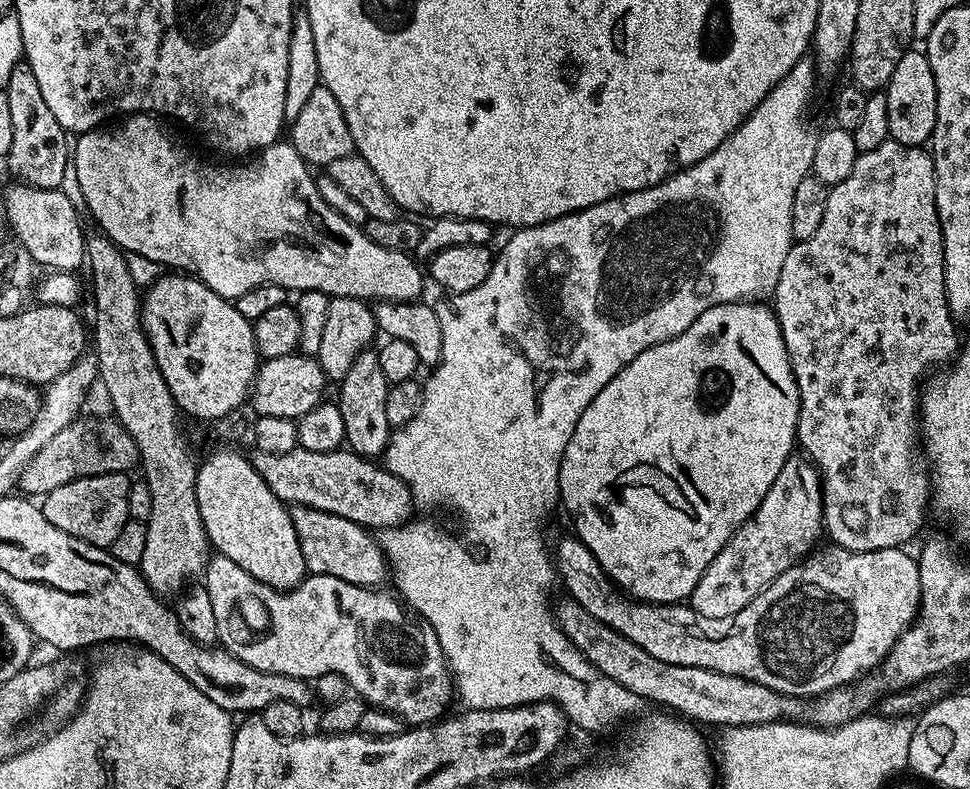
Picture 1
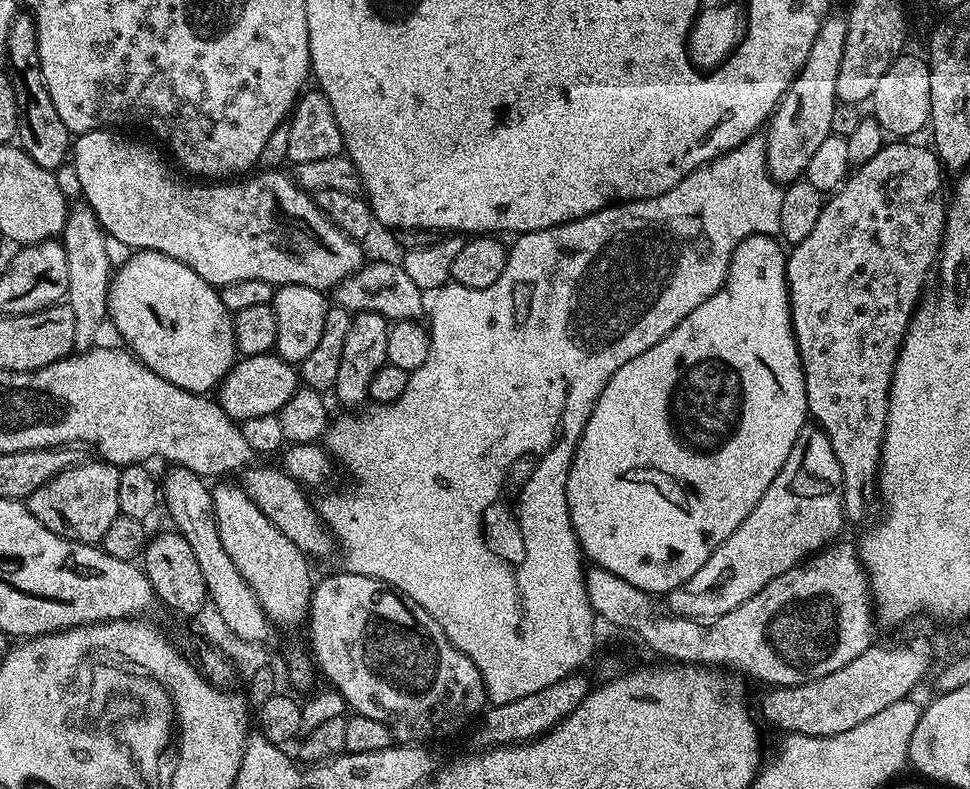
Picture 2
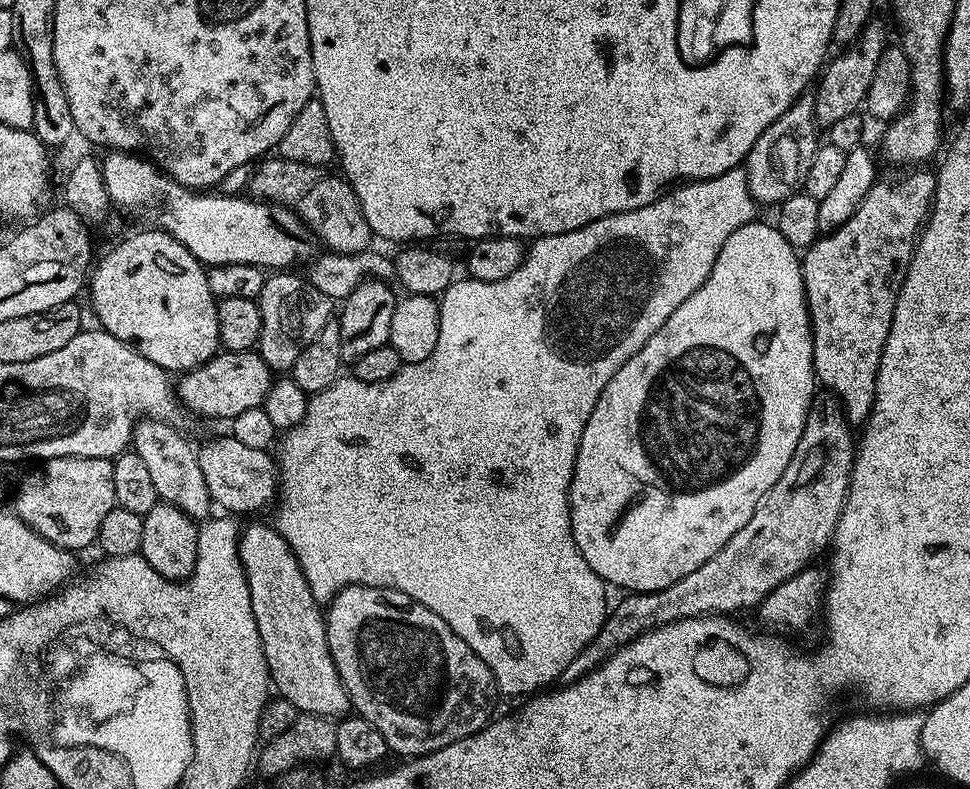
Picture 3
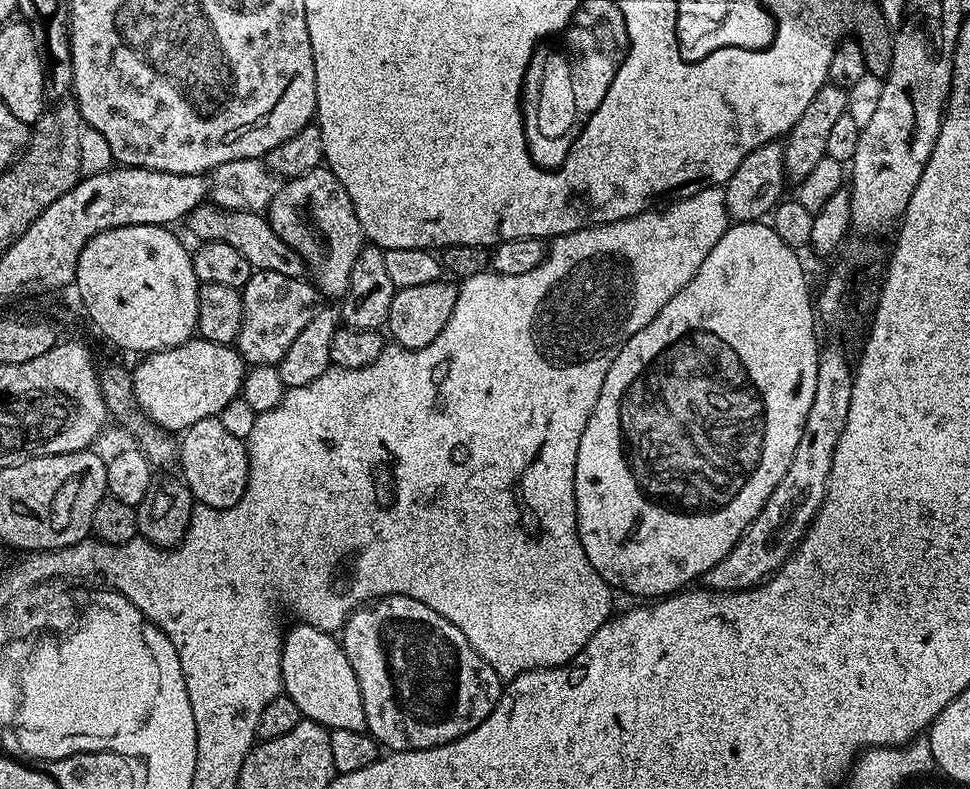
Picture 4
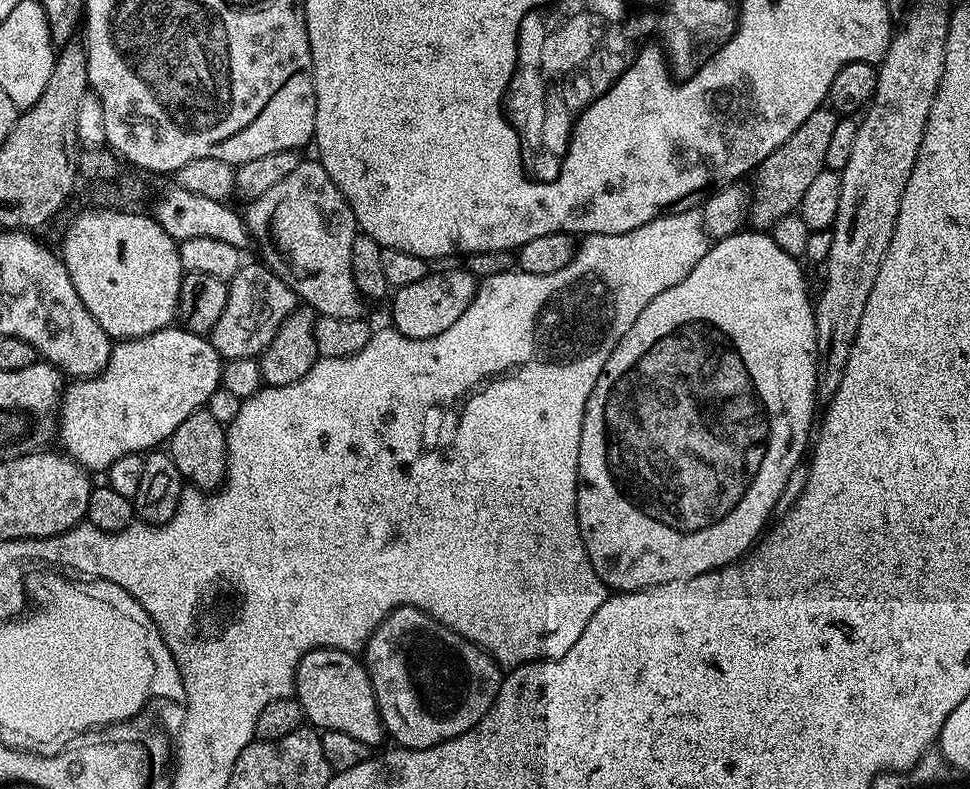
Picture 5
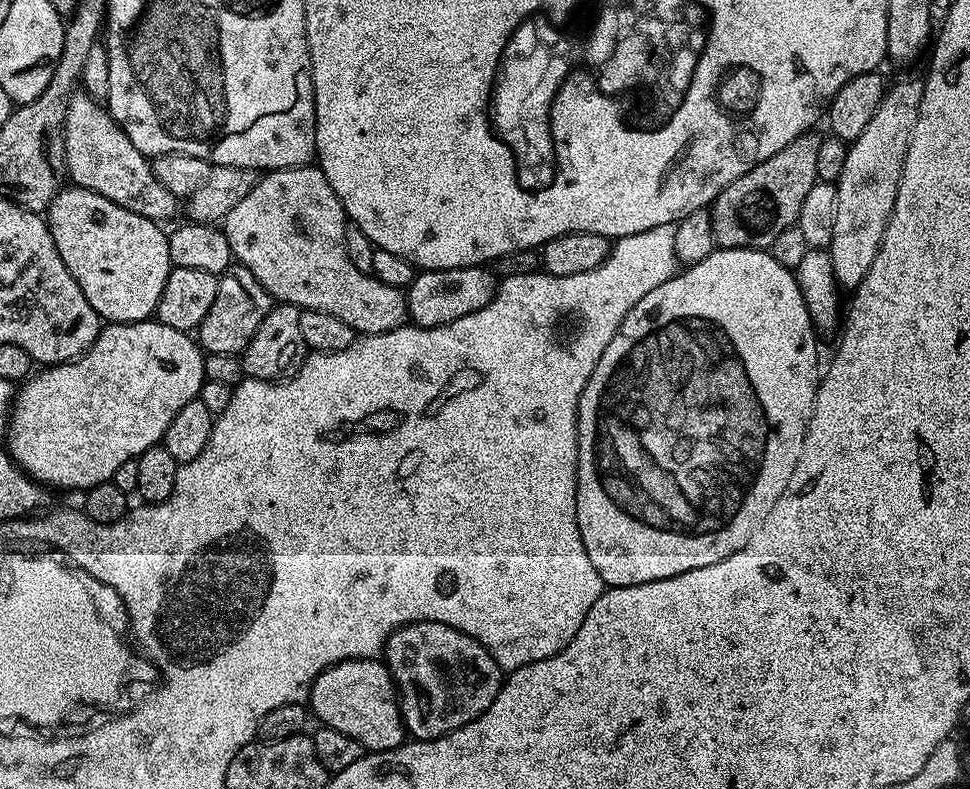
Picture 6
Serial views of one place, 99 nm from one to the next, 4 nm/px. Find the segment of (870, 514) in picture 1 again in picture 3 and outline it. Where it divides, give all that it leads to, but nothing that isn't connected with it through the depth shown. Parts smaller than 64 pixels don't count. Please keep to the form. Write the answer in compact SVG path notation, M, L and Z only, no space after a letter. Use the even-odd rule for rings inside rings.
M916 166L904 170L893 180L877 179L872 189L862 198L858 210L838 226L838 230L823 233L802 256L800 269L804 279L804 296L808 300L808 317L812 327L812 361L816 379L840 401L849 425L860 426L867 420L876 389L876 375L880 359L890 334L896 294L908 269L916 237L928 219L932 195L936 189L936 173L927 167Z

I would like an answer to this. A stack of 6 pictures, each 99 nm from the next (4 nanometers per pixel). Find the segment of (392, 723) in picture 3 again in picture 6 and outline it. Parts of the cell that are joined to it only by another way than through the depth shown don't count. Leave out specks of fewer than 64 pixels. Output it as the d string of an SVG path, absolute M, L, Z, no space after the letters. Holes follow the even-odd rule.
M422 621L420 624L406 624L396 629L386 645L388 671L394 677L400 702L400 716L409 737L418 740L436 740L448 732L474 722L490 707L502 683L502 673L494 658L474 638L462 634L445 624Z

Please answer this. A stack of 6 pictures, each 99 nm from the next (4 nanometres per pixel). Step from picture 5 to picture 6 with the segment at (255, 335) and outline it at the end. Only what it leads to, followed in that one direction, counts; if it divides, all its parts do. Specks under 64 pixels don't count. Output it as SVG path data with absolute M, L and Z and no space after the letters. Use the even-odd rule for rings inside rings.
M233 262L218 277L218 294L214 294L214 306L210 306L210 314L198 329L198 343L205 353L240 354L244 347L254 338L258 326L266 318L266 314L274 307L274 298L250 274L245 264Z

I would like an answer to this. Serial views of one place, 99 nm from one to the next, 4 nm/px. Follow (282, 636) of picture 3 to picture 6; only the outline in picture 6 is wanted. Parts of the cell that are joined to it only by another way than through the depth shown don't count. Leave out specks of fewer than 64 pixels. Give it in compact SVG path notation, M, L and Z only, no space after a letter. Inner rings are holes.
M379 659L343 660L331 668L324 669L310 685L310 712L320 719L319 723L326 728L342 730L342 734L350 734L350 738L358 741L368 752L385 752L405 743L406 729L404 719L400 716L400 702L394 677L388 671L387 663Z

